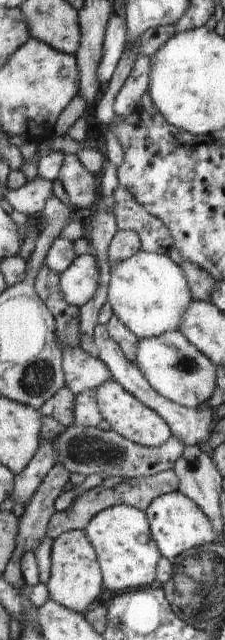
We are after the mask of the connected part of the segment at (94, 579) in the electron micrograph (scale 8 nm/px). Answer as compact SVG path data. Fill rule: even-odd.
M70 530L53 540L51 547L51 570L47 583L49 599L75 611L84 613L86 607L100 595L102 580L100 577L99 559L92 547L91 540L87 538L84 530Z

